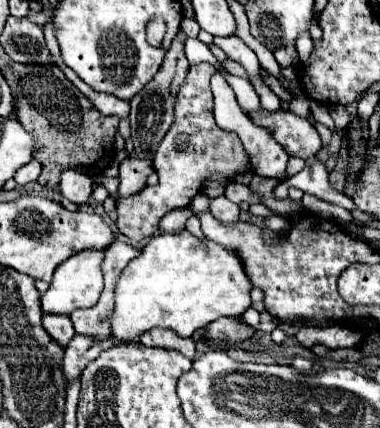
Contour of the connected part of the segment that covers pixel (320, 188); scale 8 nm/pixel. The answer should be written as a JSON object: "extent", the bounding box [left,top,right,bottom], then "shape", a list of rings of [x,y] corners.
{"extent":[274,157,356,211],"shape":[[[316,157],[306,159],[306,165],[304,165],[304,169],[302,169],[298,175],[294,175],[294,177],[290,177],[290,179],[278,184],[274,188],[275,197],[277,199],[287,198],[288,189],[291,186],[302,189],[304,193],[316,195],[316,197],[320,197],[322,201],[328,201],[328,203],[334,203],[334,205],[342,205],[342,207],[346,207],[348,211],[354,211],[354,209],[356,209],[354,201],[352,201],[348,195],[338,193],[336,189],[330,187],[326,165],[320,163]]]}

